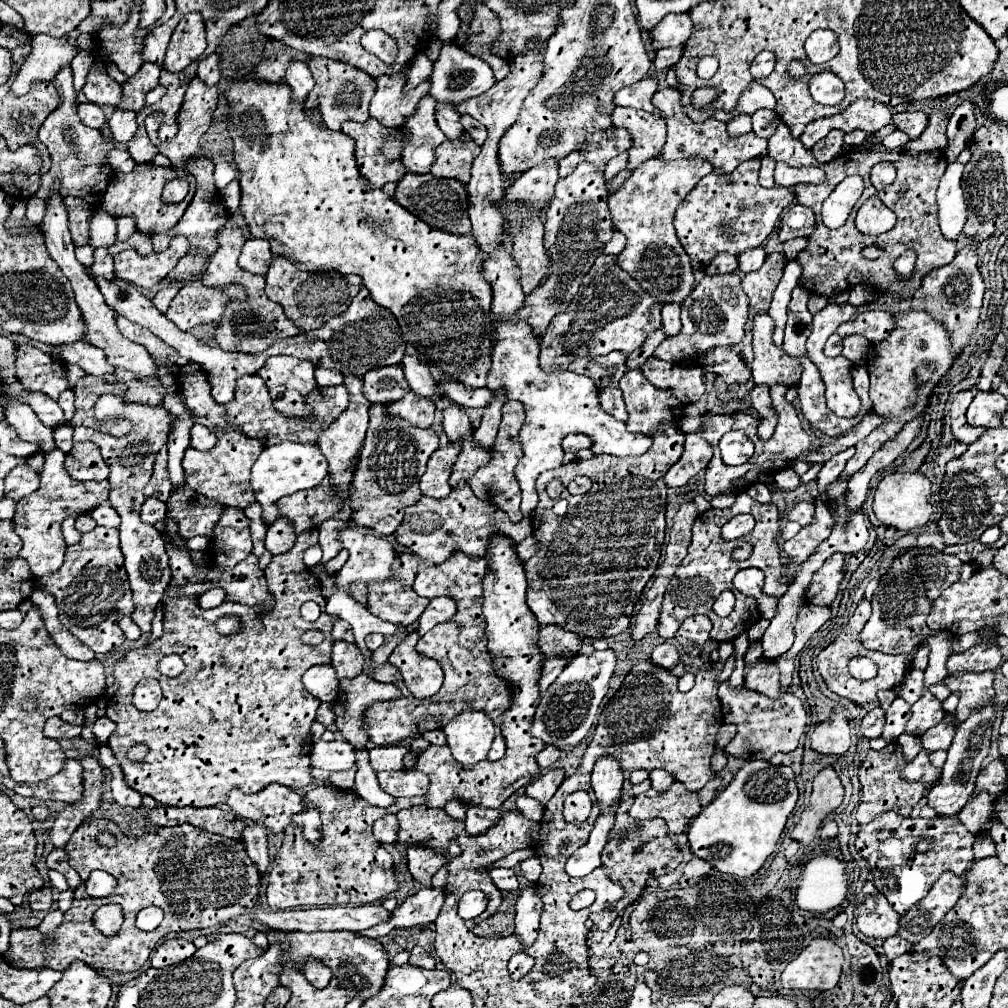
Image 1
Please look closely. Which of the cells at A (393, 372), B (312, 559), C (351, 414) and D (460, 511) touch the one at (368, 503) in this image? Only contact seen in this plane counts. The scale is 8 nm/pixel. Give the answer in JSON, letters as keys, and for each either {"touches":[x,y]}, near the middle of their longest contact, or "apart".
{"A":{"touches":[379,403]},"B":"apart","C":{"touches":[366,430]},"D":{"touches":[403,516]}}

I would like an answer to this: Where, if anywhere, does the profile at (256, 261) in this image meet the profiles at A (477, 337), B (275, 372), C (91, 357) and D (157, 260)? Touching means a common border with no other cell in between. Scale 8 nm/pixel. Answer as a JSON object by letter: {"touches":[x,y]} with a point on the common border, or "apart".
{"A":{"touches":[260,237]},"B":"apart","C":"apart","D":"apart"}

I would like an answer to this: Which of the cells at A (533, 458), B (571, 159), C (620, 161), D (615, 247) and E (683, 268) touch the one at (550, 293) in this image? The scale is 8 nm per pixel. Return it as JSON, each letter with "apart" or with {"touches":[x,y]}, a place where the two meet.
{"A":{"touches":[529,324]},"B":{"touches":[575,166]},"C":{"touches":[609,161]},"D":{"touches":[607,241]},"E":{"touches":[610,212]}}

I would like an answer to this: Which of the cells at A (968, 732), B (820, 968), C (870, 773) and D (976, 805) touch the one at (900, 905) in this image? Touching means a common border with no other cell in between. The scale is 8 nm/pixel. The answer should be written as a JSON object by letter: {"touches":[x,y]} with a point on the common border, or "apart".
{"A":{"touches":[947,814]},"B":"apart","C":{"touches":[874,816]},"D":{"touches":[964,825]}}

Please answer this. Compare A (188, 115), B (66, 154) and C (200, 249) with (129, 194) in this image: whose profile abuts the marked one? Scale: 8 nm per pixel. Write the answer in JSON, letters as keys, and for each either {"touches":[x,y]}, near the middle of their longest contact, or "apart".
{"A":{"touches":[176,168]},"B":{"touches":[105,189]},"C":{"touches":[175,225]}}

